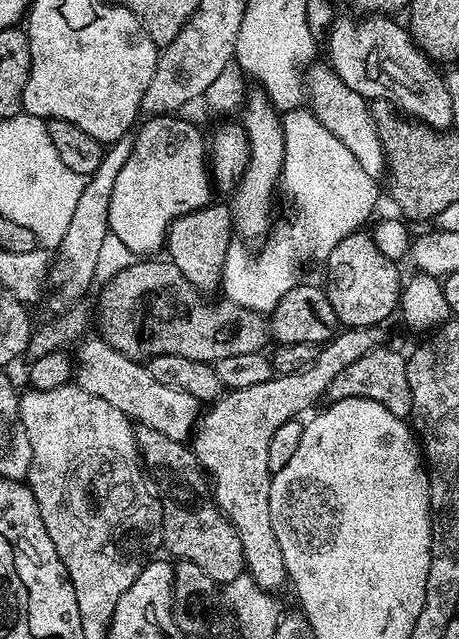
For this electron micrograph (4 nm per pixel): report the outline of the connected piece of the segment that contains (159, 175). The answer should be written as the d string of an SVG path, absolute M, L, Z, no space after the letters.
M176 114L154 115L146 118L146 123L142 122L136 128L131 157L124 162L123 169L115 180L115 187L111 189L109 229L112 238L120 246L131 249L137 257L156 256L157 250L161 251L166 246L166 235L173 222L185 214L208 207L214 198L212 195L215 194L215 187L210 178L206 136L201 136L201 131L195 124L177 118L181 117Z

